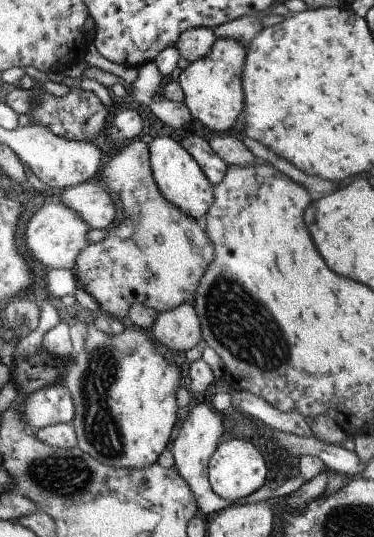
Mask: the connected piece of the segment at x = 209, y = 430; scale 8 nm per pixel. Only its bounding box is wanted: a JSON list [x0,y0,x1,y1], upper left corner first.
[171,399,227,517]

